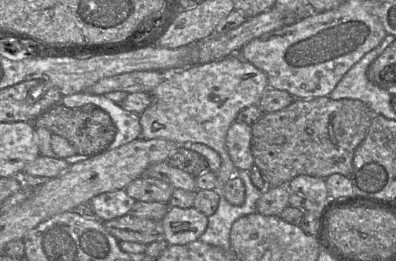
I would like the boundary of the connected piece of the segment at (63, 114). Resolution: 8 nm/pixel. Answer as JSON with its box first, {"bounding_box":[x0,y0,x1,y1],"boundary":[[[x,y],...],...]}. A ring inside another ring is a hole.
{"bounding_box":[33,103,117,159],"boundary":[[[58,103],[33,121],[34,127],[44,127],[52,132],[51,147],[58,158],[66,159],[77,153],[94,156],[105,151],[115,138],[117,128],[109,114],[101,108],[82,111]]]}

